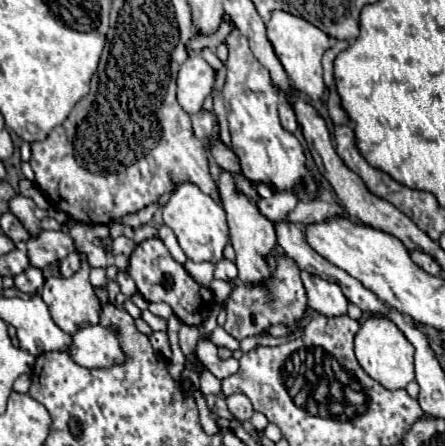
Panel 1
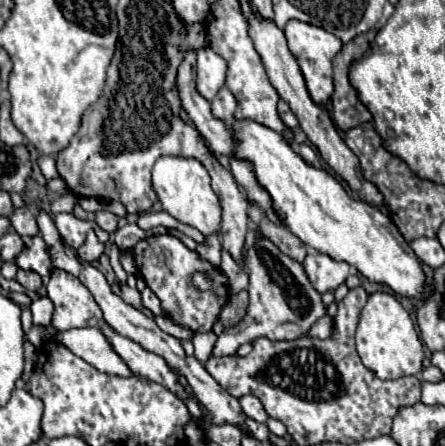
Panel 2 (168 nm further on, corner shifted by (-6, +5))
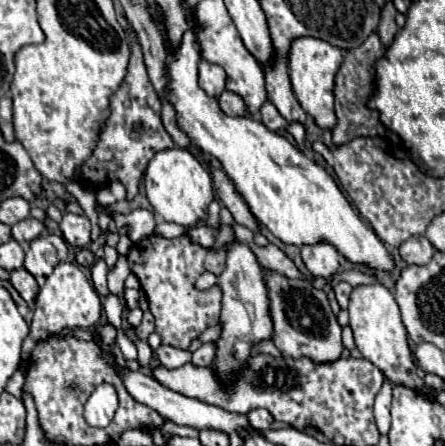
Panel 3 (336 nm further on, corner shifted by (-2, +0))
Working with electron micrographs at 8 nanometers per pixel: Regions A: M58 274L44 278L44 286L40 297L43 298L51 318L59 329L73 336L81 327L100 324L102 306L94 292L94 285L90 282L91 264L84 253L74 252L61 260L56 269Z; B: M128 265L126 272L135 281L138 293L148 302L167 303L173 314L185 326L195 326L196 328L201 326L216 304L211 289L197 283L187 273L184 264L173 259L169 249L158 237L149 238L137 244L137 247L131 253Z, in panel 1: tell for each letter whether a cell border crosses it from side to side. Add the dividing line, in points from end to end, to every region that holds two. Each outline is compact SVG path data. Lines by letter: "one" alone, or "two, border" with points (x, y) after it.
A: two, border (79, 253), (80, 266), (77, 270), (69, 276), (57, 274)
B: one

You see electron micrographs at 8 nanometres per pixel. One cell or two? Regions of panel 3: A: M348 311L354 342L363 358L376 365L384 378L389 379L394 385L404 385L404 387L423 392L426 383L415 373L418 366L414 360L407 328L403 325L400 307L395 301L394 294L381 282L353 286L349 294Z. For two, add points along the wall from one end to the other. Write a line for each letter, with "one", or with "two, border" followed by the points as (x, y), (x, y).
A: one

